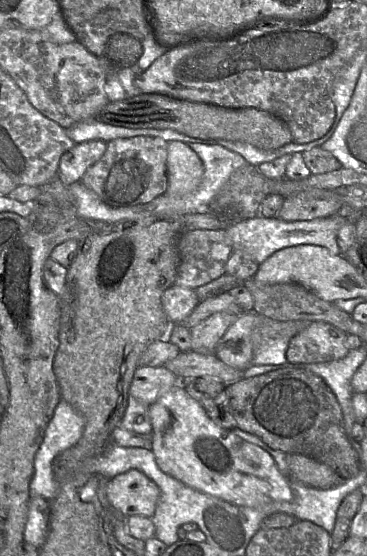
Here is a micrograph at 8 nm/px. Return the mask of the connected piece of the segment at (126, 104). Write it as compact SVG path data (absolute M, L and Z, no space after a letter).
M141 93L110 101L95 120L126 128L171 129L203 140L224 139L251 144L261 150L275 150L291 143L292 133L281 118L256 108L226 108L213 104L176 99L161 94Z

